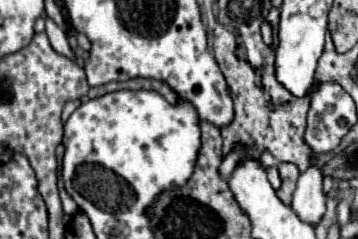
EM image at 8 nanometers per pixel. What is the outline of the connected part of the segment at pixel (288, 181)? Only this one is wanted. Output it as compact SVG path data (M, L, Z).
M279 164L279 174L281 174L283 184L281 184L281 190L277 190L277 196L285 204L291 204L291 196L293 196L297 178L299 178L299 170L297 170L295 164Z

